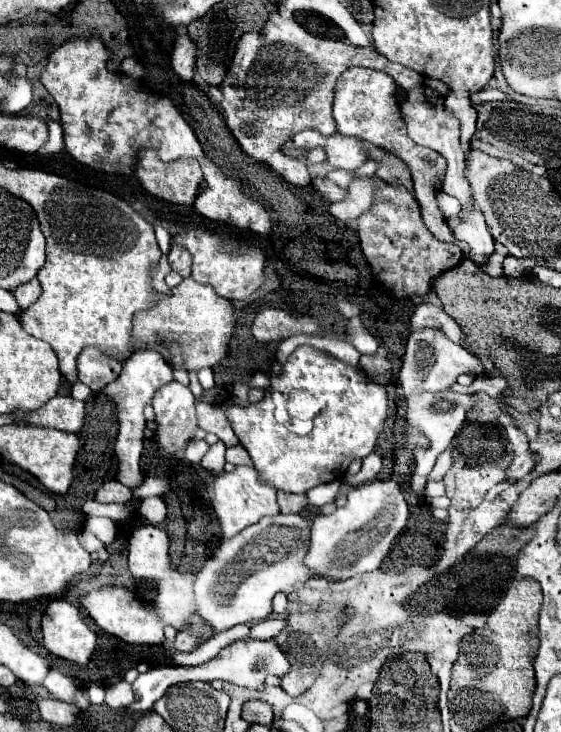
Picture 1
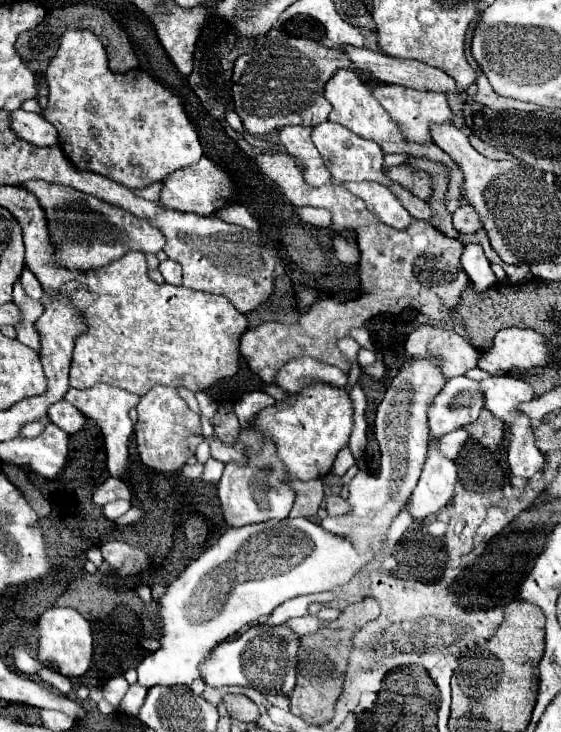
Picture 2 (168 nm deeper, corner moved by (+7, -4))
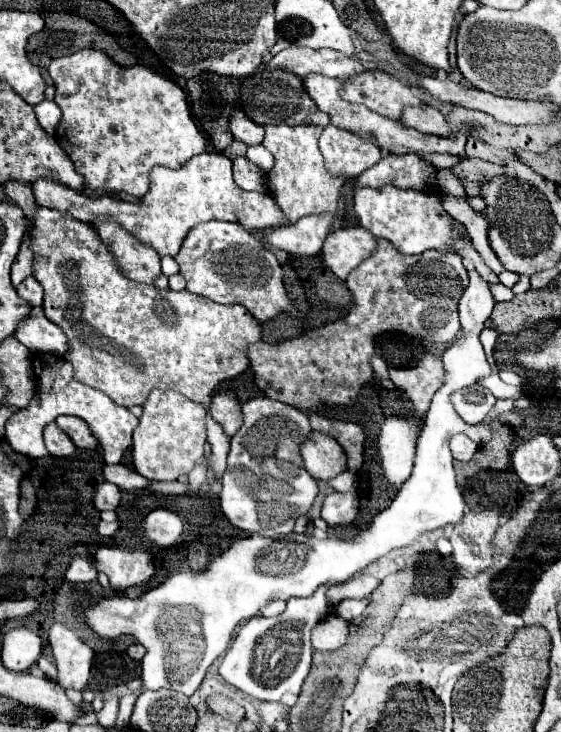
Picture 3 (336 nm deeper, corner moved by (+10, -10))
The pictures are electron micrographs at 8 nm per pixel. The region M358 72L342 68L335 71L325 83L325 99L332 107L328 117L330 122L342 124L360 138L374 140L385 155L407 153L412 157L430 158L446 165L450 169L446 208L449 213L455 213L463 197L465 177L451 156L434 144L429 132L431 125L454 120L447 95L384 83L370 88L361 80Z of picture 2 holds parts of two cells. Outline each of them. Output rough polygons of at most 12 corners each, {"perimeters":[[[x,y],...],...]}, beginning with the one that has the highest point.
{"perimeters":[[[339,69],[324,87],[330,122],[374,140],[385,155],[407,153],[450,169],[449,213],[465,177],[434,141],[409,141],[359,71]],[[380,83],[371,93],[409,141],[454,120],[447,95]]]}

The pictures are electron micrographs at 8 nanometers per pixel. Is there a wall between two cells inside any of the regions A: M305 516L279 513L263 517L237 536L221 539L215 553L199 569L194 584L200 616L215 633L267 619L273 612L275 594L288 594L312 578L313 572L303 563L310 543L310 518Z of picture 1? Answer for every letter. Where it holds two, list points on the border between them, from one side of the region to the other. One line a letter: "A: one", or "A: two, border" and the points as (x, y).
A: one

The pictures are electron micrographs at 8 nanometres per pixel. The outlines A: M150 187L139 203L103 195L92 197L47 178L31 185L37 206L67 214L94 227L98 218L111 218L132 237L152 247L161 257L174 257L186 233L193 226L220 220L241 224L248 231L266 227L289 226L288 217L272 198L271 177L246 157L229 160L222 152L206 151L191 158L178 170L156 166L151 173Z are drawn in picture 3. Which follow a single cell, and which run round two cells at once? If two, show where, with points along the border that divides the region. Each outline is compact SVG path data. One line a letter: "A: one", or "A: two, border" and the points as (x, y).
A: two, border (233, 161), (232, 177), (239, 187), (269, 194)

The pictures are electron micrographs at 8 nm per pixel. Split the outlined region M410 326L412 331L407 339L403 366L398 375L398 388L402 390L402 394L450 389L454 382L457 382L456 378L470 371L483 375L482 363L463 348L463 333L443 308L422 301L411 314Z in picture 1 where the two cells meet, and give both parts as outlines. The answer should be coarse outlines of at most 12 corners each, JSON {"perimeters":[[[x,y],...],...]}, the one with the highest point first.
{"perimeters":[[[422,301],[410,317],[412,330],[439,328],[462,344],[463,333],[440,306]],[[439,328],[412,330],[402,394],[450,389],[480,360]]]}

